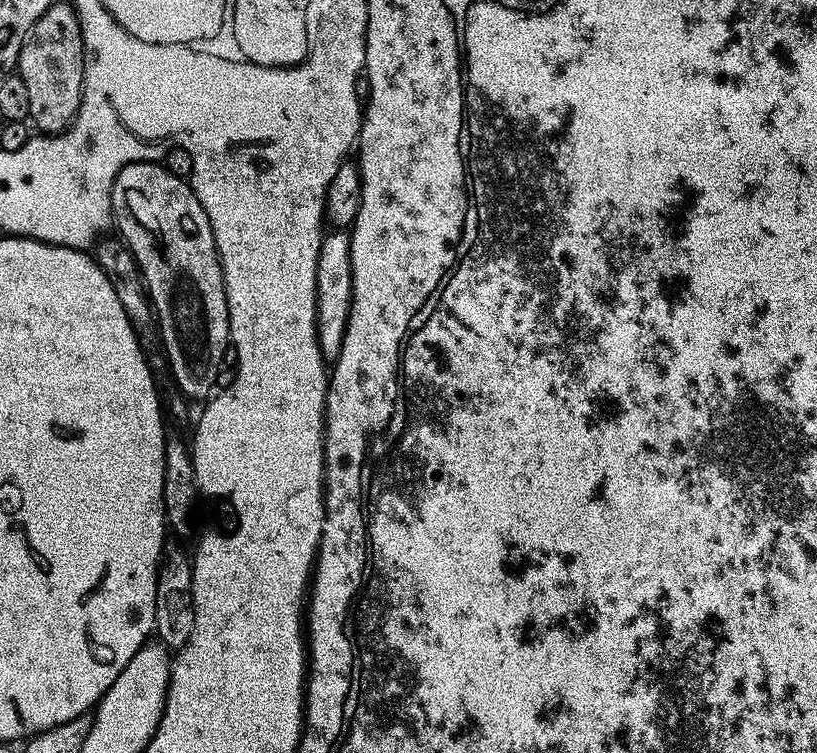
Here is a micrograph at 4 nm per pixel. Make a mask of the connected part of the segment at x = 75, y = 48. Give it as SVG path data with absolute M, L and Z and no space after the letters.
M53 3L52 8L46 10L44 17L34 26L34 30L30 30L20 51L18 75L23 82L26 82L30 97L30 120L34 128L36 123L37 133L58 136L67 132L76 120L76 115L80 113L80 107L84 101L84 39L80 15L71 3Z

